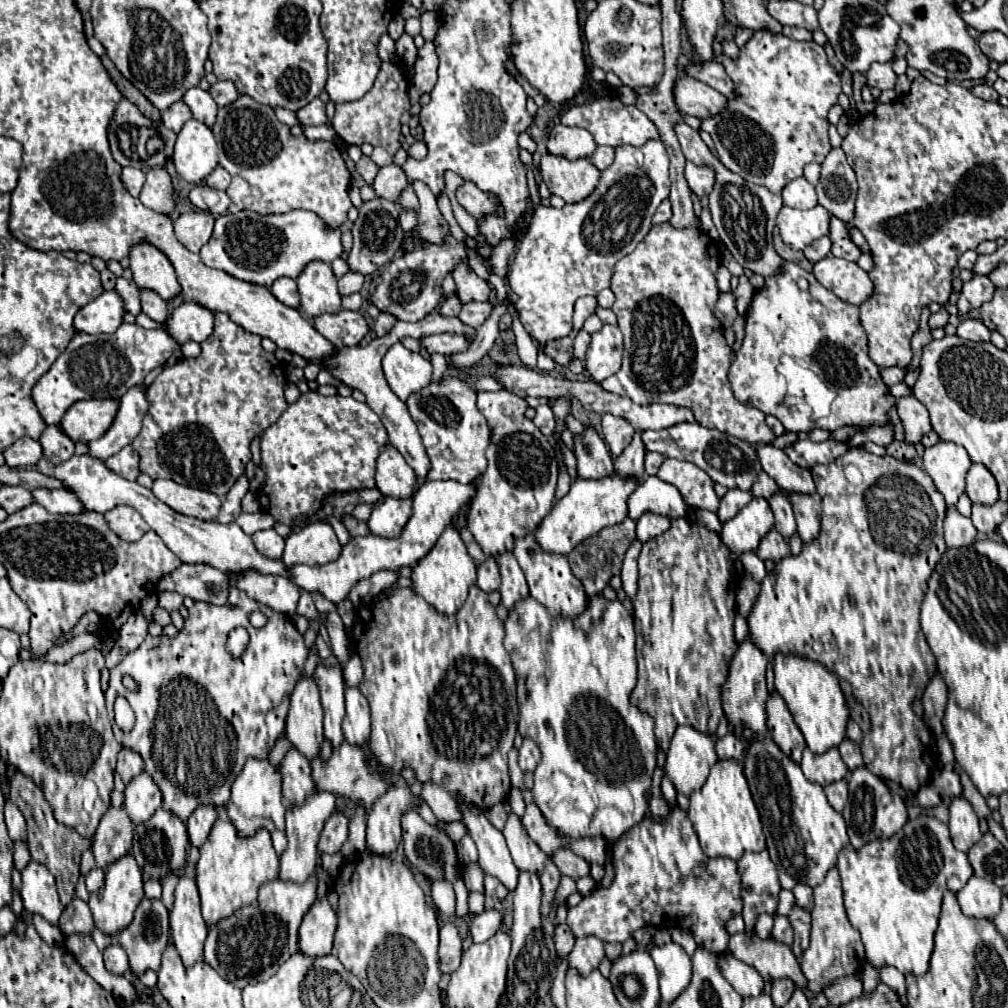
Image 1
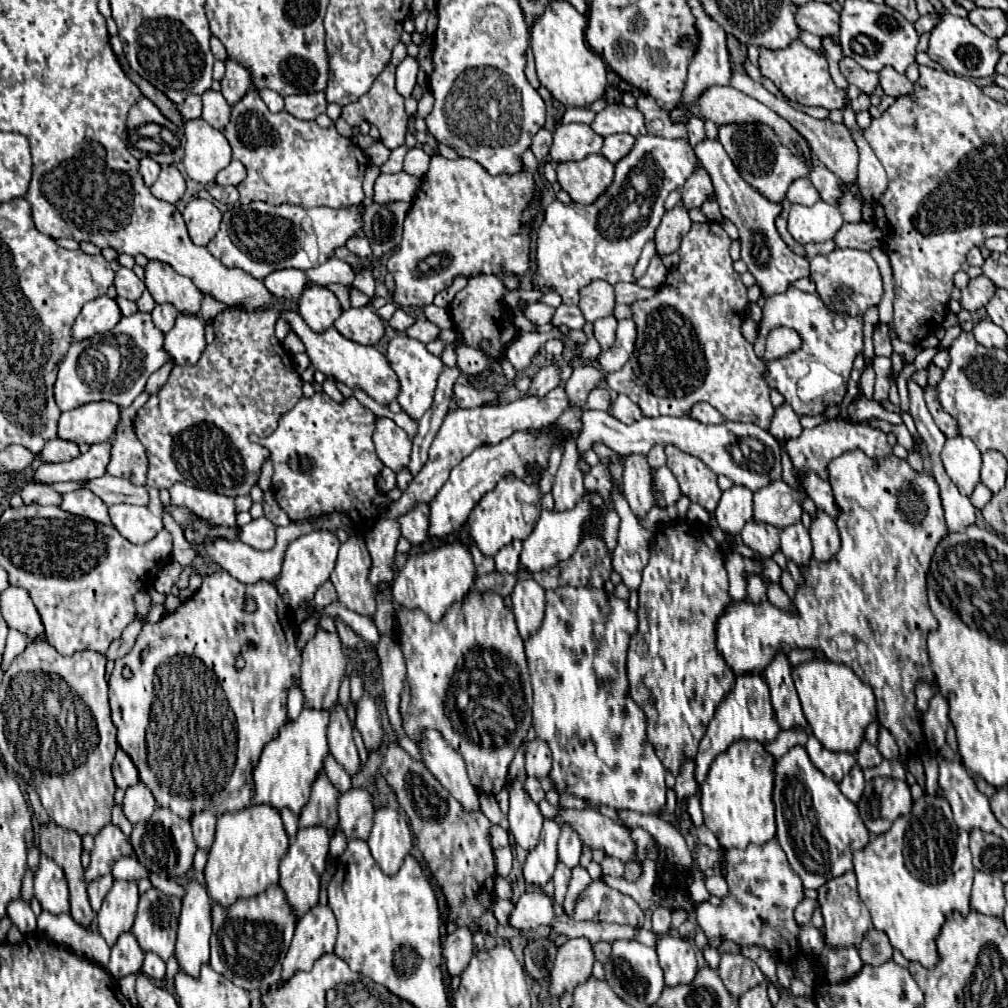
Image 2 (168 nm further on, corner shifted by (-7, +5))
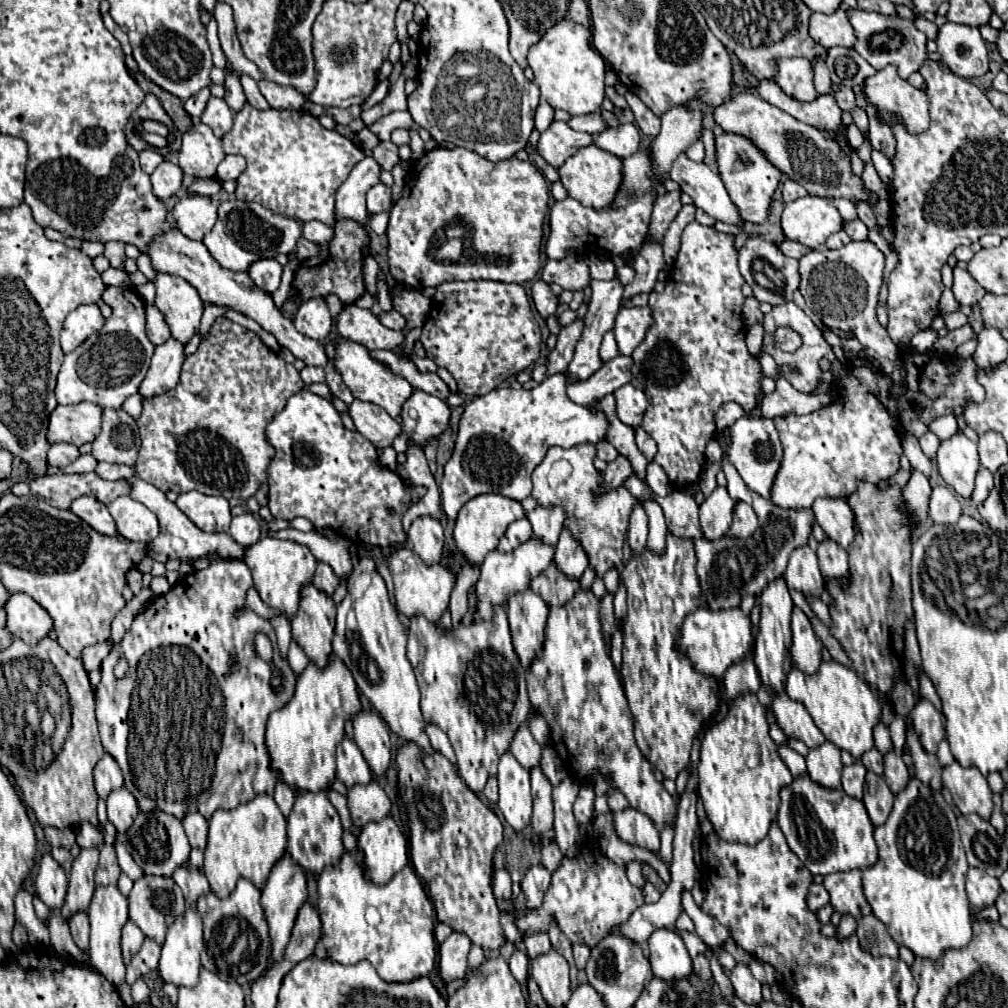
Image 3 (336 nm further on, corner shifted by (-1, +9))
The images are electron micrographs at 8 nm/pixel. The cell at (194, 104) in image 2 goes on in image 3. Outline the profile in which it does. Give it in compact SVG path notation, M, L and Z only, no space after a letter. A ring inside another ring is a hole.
M203 88L203 90L199 90L195 96L191 96L191 98L185 102L185 110L191 114L191 118L193 118L195 122L201 118L201 112L205 110L209 98L211 98L209 88Z

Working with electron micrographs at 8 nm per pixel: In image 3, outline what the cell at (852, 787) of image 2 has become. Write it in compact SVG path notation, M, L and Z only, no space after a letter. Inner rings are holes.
M853 762L851 766L843 768L843 776L841 776L841 786L843 790L861 800L863 798L863 790L865 790L865 766L861 762Z

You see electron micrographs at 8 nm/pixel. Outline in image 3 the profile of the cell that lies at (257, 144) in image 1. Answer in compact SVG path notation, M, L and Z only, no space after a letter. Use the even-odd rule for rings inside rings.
M249 104L235 114L235 124L229 134L223 136L225 154L241 154L247 160L247 170L237 178L235 196L245 202L257 202L269 208L273 214L297 218L297 220L319 220L327 226L335 226L335 194L337 188L347 180L353 166L365 158L351 140L339 136L335 130L327 130L315 116L305 110L257 110Z

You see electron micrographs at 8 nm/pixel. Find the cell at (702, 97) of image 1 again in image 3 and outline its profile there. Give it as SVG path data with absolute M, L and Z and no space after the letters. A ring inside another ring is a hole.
M739 92L731 98L731 102L713 108L713 116L725 132L751 140L775 168L779 168L787 178L799 182L811 196L871 202L871 192L851 170L849 154L831 136L795 120L791 114L765 102L763 98L751 92Z

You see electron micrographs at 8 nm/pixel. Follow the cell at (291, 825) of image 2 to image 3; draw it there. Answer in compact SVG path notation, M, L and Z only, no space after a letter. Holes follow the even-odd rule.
M279 782L279 786L275 788L275 802L277 802L277 806L281 808L283 816L287 818L289 812L291 812L291 808L293 808L295 794L293 794L293 790L291 790L285 782Z

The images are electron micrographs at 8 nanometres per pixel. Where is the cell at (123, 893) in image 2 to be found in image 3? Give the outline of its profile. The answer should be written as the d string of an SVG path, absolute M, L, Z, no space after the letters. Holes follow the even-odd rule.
M97 886L87 916L91 920L91 966L109 982L121 986L125 982L125 962L121 956L121 928L129 920L127 898L117 890L117 886Z

